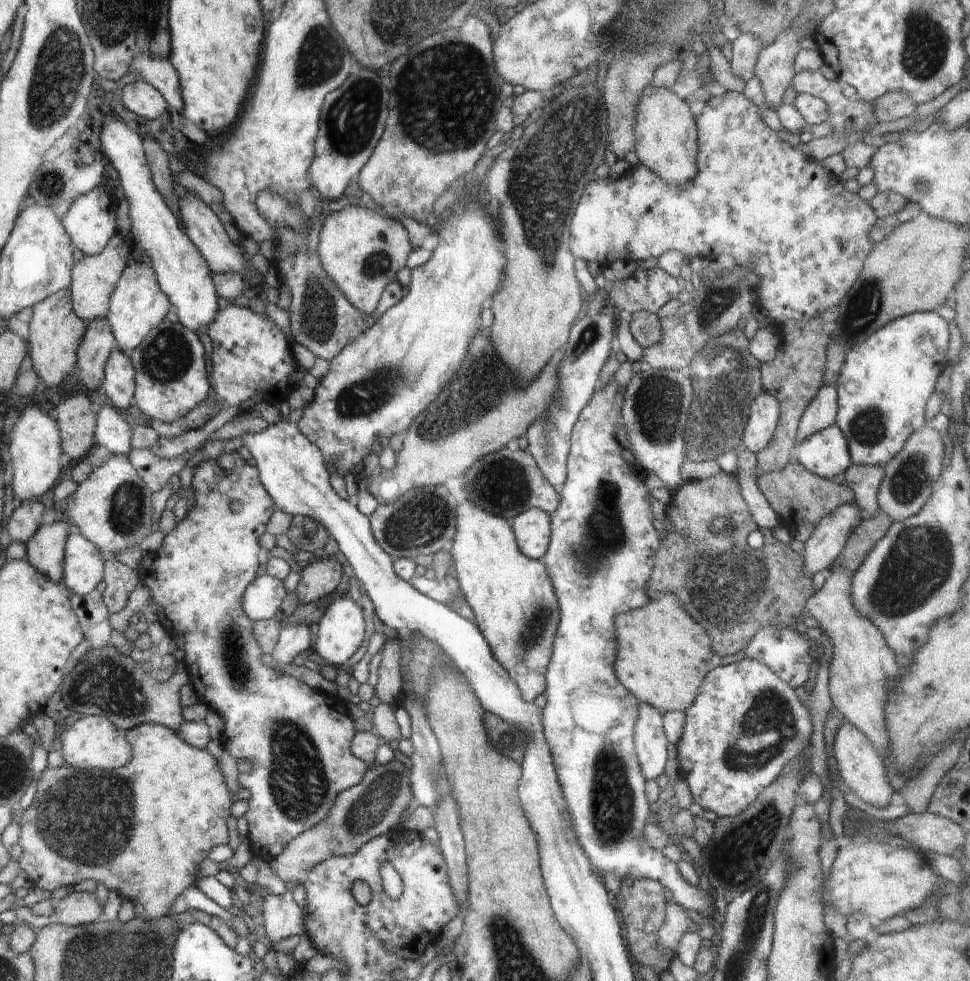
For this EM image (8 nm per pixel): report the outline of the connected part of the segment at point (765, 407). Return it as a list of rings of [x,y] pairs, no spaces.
[[[762,391],[751,404],[751,413],[743,430],[743,445],[753,453],[764,450],[774,436],[779,421],[779,402],[770,391]]]

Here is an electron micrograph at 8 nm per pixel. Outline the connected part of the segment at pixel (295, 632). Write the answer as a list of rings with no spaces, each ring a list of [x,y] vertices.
[[[308,625],[282,627],[278,642],[271,652],[271,656],[277,660],[278,664],[272,670],[276,673],[284,674],[280,667],[292,663],[301,651],[306,650],[310,646]]]

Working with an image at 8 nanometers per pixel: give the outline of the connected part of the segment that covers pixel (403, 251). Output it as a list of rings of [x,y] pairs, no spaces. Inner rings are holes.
[[[356,204],[325,217],[319,240],[319,257],[326,272],[363,314],[377,307],[383,290],[396,279],[396,273],[406,266],[408,254],[413,251],[408,231],[400,221]]]

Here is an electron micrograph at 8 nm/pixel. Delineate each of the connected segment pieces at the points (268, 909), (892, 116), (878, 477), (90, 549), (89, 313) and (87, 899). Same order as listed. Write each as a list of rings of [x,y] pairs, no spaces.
[[[286,891],[282,896],[264,897],[264,911],[259,919],[266,930],[266,943],[269,948],[276,946],[288,936],[305,932],[305,922],[300,907],[293,899],[293,892]]]
[[[889,92],[872,102],[877,122],[892,122],[904,116],[916,115],[914,99],[903,92]]]
[[[849,465],[845,470],[845,482],[854,491],[855,502],[861,510],[861,518],[872,516],[880,510],[877,494],[885,475],[883,465]]]
[[[80,531],[69,534],[62,582],[74,594],[85,595],[96,590],[104,574],[100,548]]]
[[[116,234],[101,253],[89,257],[85,256],[76,263],[70,290],[74,311],[81,319],[92,322],[96,319],[107,318],[111,296],[122,278],[123,271],[127,268],[126,263],[131,253],[130,238]]]
[[[73,891],[56,903],[58,922],[68,926],[96,923],[103,919],[103,906],[95,893]]]

